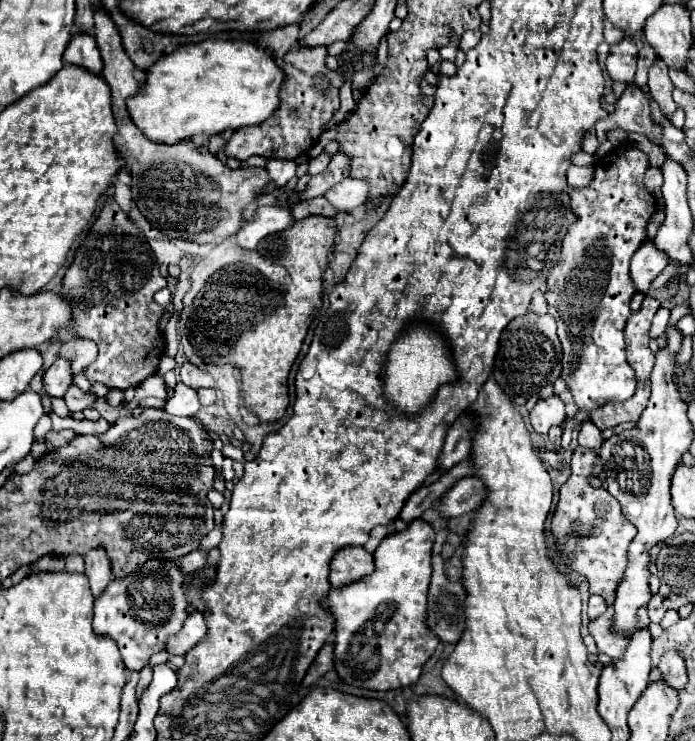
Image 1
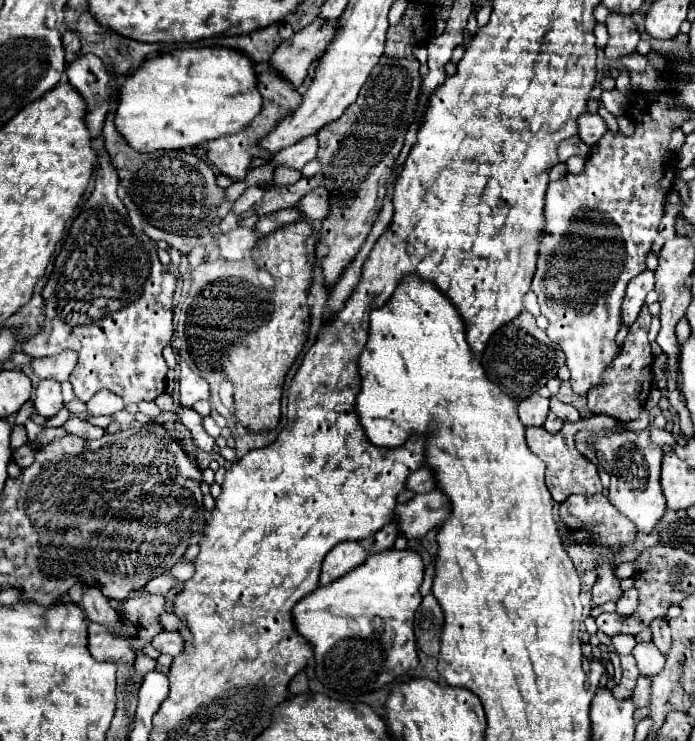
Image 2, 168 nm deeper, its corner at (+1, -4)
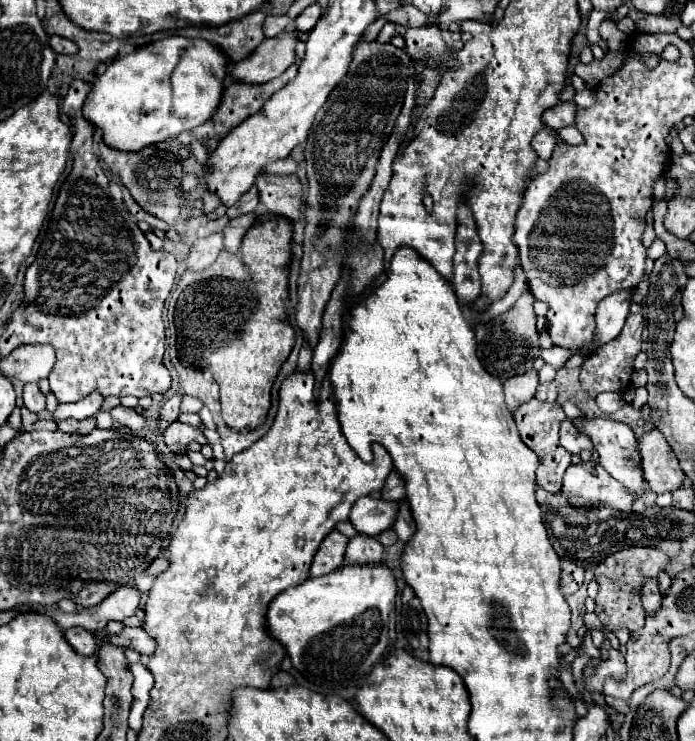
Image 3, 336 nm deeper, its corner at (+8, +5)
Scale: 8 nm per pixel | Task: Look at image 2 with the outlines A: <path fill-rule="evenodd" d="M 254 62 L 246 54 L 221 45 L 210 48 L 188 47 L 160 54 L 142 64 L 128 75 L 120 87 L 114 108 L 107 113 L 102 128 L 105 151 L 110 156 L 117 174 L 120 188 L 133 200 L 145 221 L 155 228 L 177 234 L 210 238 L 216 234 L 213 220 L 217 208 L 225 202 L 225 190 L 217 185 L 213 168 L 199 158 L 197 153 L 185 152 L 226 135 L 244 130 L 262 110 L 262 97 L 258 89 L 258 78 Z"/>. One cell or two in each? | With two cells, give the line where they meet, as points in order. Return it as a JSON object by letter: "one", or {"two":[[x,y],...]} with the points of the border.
{"A":{"two":[[114,106],[114,126],[122,137],[138,151],[182,150]]}}

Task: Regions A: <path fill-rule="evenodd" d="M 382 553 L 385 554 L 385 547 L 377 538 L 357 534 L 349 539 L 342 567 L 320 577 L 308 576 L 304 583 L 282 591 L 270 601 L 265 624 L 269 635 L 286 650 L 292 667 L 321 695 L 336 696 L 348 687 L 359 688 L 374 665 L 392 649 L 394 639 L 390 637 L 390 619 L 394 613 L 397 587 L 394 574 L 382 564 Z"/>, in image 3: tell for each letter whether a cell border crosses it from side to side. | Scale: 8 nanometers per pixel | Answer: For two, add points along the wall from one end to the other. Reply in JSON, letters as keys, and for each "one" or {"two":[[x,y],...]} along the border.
{"A":{"two":[[345,564],[363,564],[381,564]]}}

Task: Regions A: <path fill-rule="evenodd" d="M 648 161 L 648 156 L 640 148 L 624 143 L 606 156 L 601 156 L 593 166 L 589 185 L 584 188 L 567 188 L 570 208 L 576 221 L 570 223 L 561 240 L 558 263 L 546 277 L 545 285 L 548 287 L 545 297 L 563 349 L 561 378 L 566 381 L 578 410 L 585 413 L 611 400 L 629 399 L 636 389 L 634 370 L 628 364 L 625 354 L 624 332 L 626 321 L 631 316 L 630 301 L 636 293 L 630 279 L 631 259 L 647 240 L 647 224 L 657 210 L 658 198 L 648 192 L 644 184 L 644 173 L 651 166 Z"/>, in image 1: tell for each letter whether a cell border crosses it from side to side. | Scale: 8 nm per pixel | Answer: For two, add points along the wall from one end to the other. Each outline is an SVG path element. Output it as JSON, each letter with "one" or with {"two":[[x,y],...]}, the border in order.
{"A":"one"}

